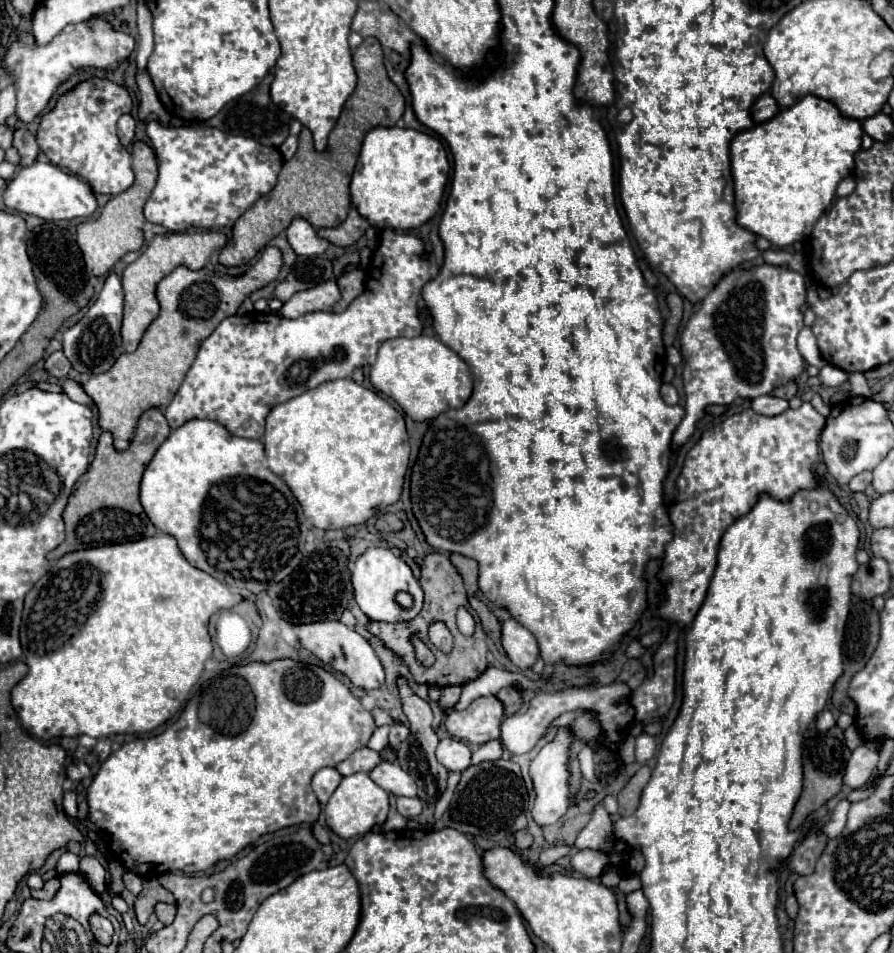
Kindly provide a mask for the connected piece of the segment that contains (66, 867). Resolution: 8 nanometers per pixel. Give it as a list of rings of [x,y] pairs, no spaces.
[[[72,852],[62,854],[58,864],[56,864],[56,872],[58,872],[58,876],[60,874],[74,874],[74,872],[78,872],[78,856],[72,854]]]

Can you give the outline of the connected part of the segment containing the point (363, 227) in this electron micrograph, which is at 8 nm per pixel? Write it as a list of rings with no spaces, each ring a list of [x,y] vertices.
[[[350,208],[350,214],[348,218],[336,226],[336,228],[320,228],[318,230],[318,236],[326,238],[328,242],[336,244],[336,246],[350,246],[354,244],[366,230],[370,228],[368,220],[364,216],[358,214],[356,208]]]

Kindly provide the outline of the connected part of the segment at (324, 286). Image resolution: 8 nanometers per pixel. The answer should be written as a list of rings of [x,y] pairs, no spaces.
[[[326,280],[314,288],[296,292],[288,302],[284,302],[282,310],[278,312],[284,318],[298,318],[308,312],[316,310],[330,310],[340,300],[340,290],[336,280]]]

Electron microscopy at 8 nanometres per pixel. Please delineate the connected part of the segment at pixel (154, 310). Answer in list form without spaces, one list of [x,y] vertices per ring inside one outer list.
[[[202,230],[202,232],[190,232],[190,234],[158,234],[152,238],[152,242],[146,246],[142,256],[138,256],[132,264],[126,266],[122,272],[122,286],[124,286],[124,320],[122,320],[122,342],[126,352],[134,352],[146,332],[146,328],[156,320],[160,312],[160,304],[156,298],[156,286],[158,282],[168,276],[176,266],[188,266],[192,270],[202,270],[206,260],[210,260],[210,254],[226,244],[226,236],[222,232],[214,230]]]

